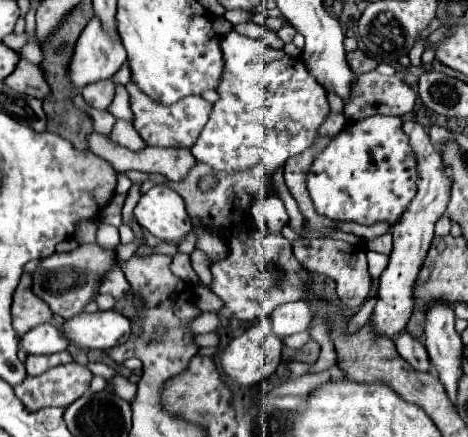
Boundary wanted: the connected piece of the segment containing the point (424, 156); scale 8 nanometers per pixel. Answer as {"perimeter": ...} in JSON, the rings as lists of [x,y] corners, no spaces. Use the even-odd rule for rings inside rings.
{"perimeter":[[[413,120],[403,122],[403,132],[409,136],[411,146],[417,154],[417,172],[419,172],[419,180],[417,180],[417,196],[415,200],[409,204],[407,212],[401,216],[401,220],[391,228],[393,234],[393,252],[389,254],[389,264],[383,270],[381,278],[379,278],[379,300],[375,306],[375,312],[371,316],[373,326],[377,328],[379,334],[385,336],[393,336],[397,332],[401,332],[411,316],[413,310],[413,296],[411,296],[411,288],[413,282],[419,274],[419,268],[425,260],[425,254],[431,246],[433,240],[433,228],[435,222],[447,212],[447,204],[449,204],[449,190],[451,190],[451,182],[449,176],[445,174],[445,164],[443,164],[443,156],[439,154],[439,150],[431,144],[429,134],[425,132],[425,128]]]}

